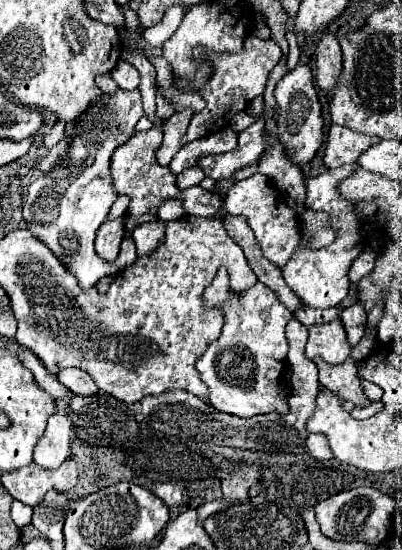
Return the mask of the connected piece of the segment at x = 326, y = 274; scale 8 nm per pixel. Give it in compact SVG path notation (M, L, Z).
M349 164L341 166L335 170L327 170L315 178L307 180L307 198L305 206L315 210L315 212L325 212L329 216L329 226L337 232L337 238L331 242L327 248L311 250L307 242L301 242L301 246L295 250L293 258L285 264L283 278L287 286L309 306L313 308L333 308L337 306L347 294L349 294L349 268L355 262L355 258L363 252L361 244L361 218L359 212L355 210L355 202L349 202L347 198L341 198L337 186L349 178L349 174L355 174L359 170L359 164Z

